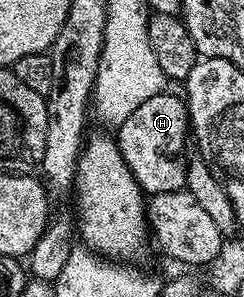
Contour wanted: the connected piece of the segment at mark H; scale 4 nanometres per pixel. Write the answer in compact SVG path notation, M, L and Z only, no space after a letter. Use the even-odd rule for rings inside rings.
M170 93L153 96L143 105L137 106L117 127L117 142L123 160L129 165L139 187L148 196L184 190L187 182L187 160L183 155L187 143L189 147L189 120L187 104Z

